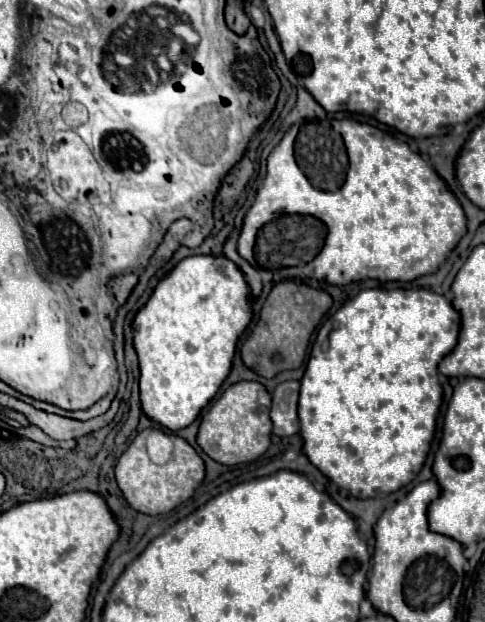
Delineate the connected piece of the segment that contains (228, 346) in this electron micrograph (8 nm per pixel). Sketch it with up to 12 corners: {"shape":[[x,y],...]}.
{"shape":[[186,257],[132,323],[140,401],[178,431],[252,321],[244,273]]}

